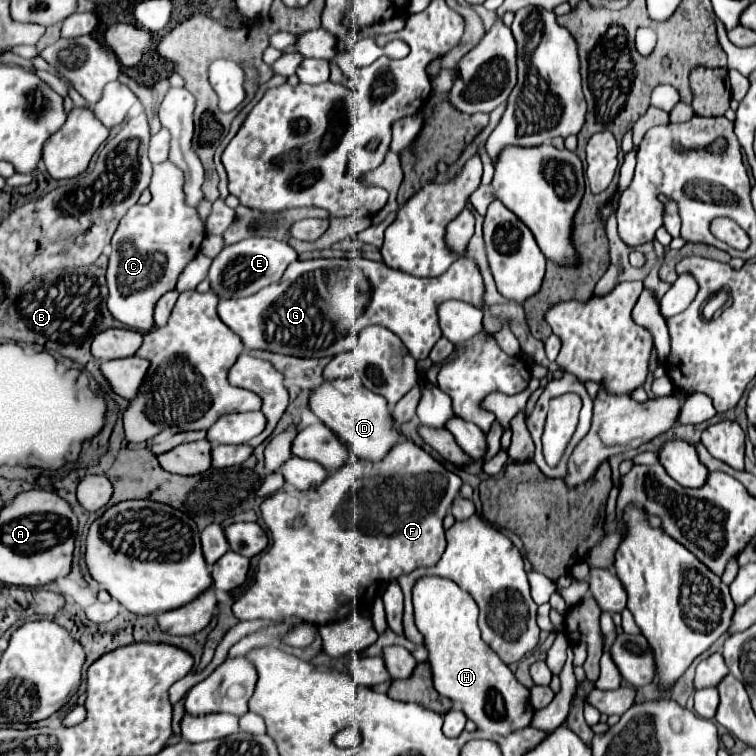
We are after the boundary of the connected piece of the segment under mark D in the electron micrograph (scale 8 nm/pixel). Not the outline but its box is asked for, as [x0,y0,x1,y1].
[310,377,400,461]

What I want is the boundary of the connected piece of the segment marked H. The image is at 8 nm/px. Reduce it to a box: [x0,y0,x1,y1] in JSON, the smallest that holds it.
[414,577,532,735]

